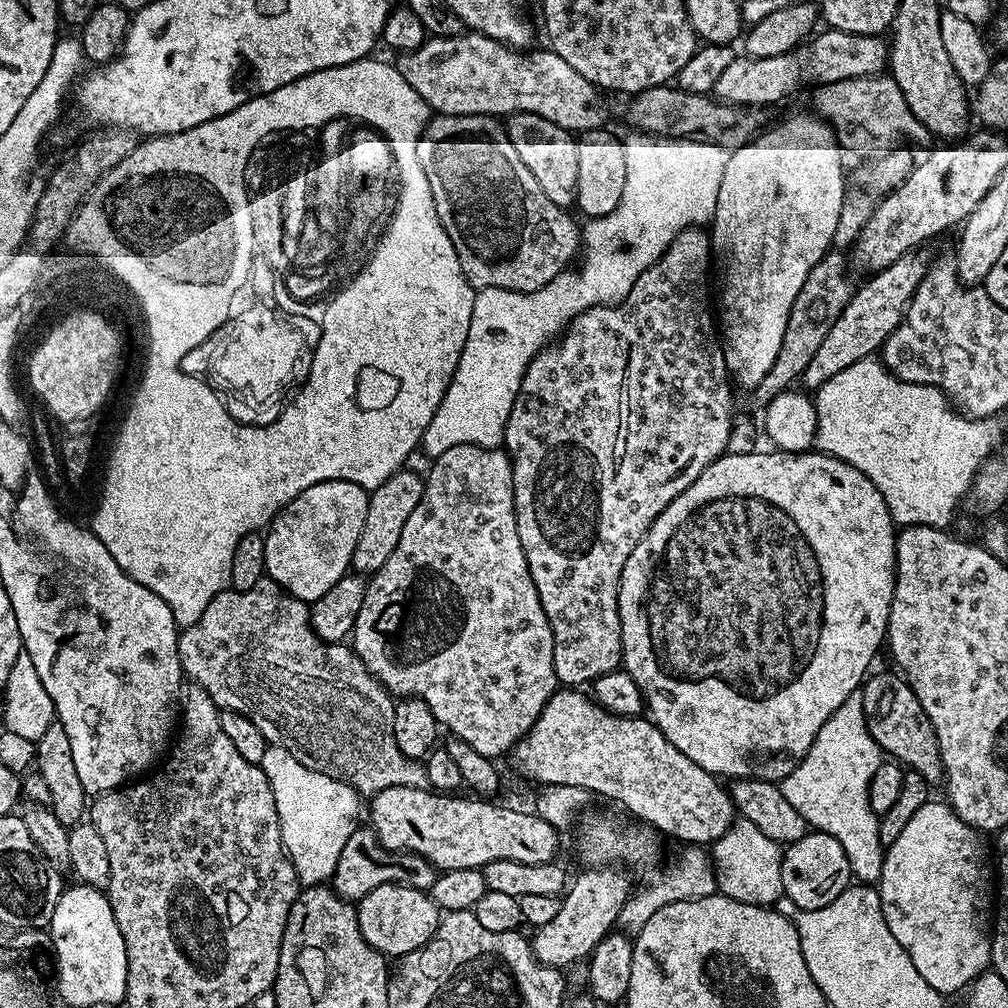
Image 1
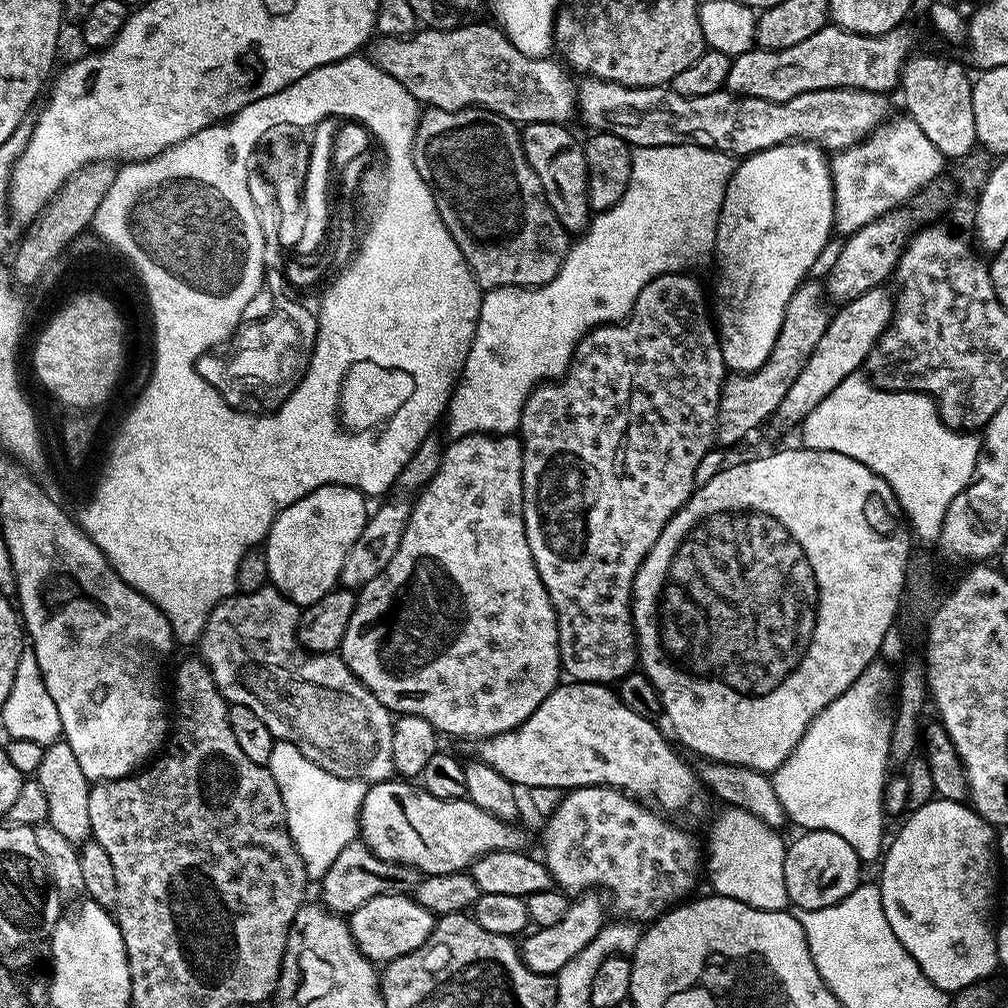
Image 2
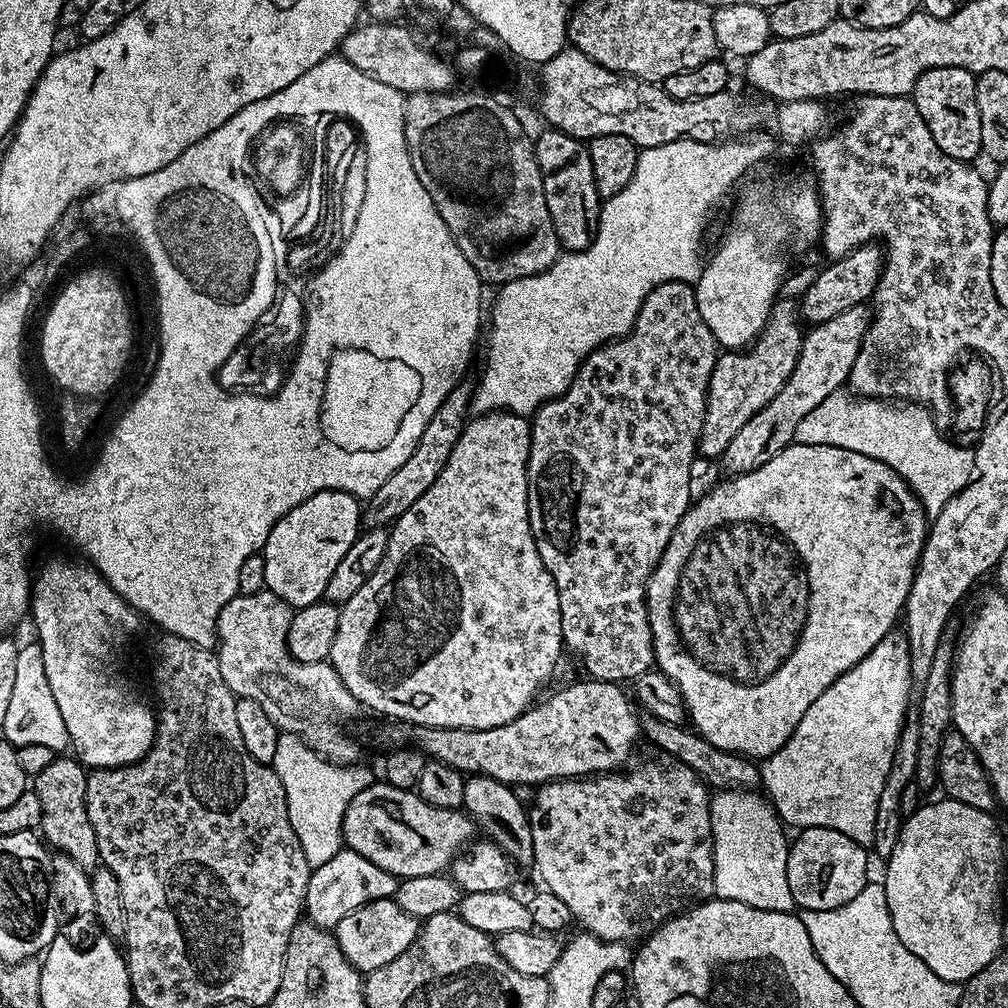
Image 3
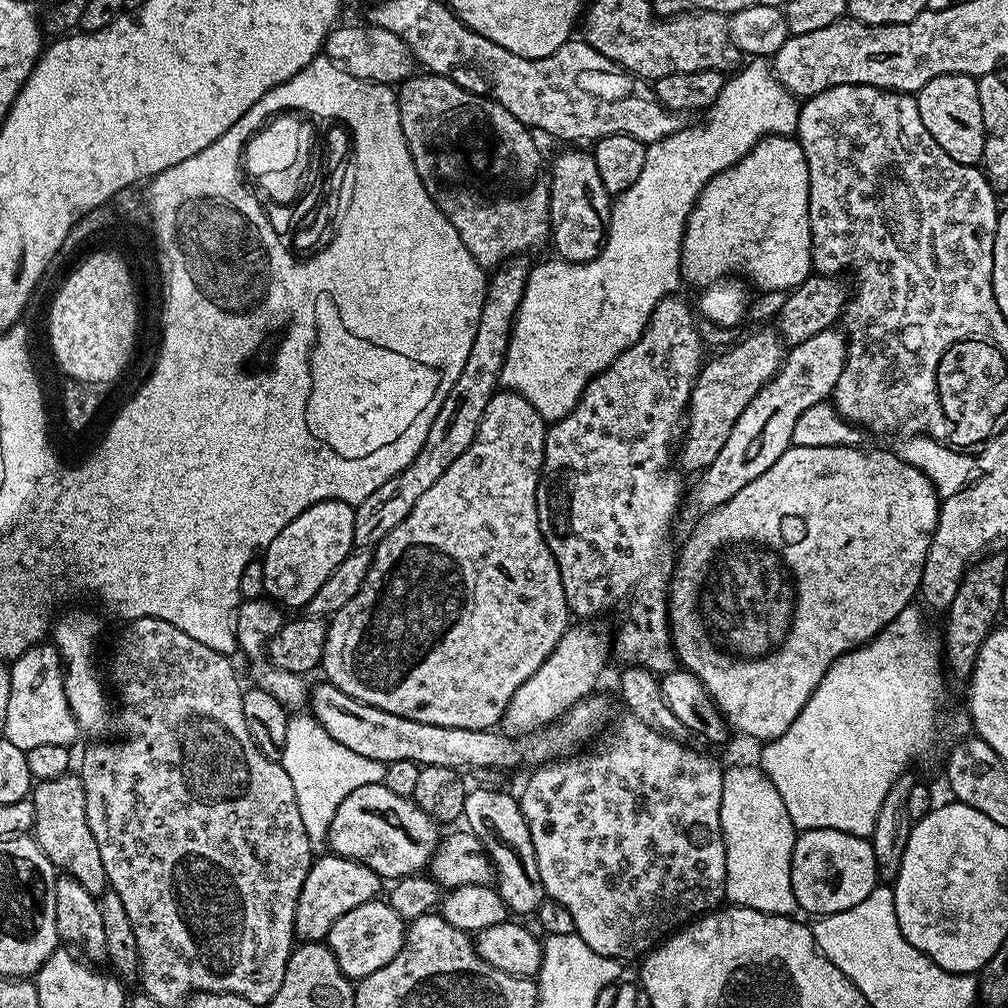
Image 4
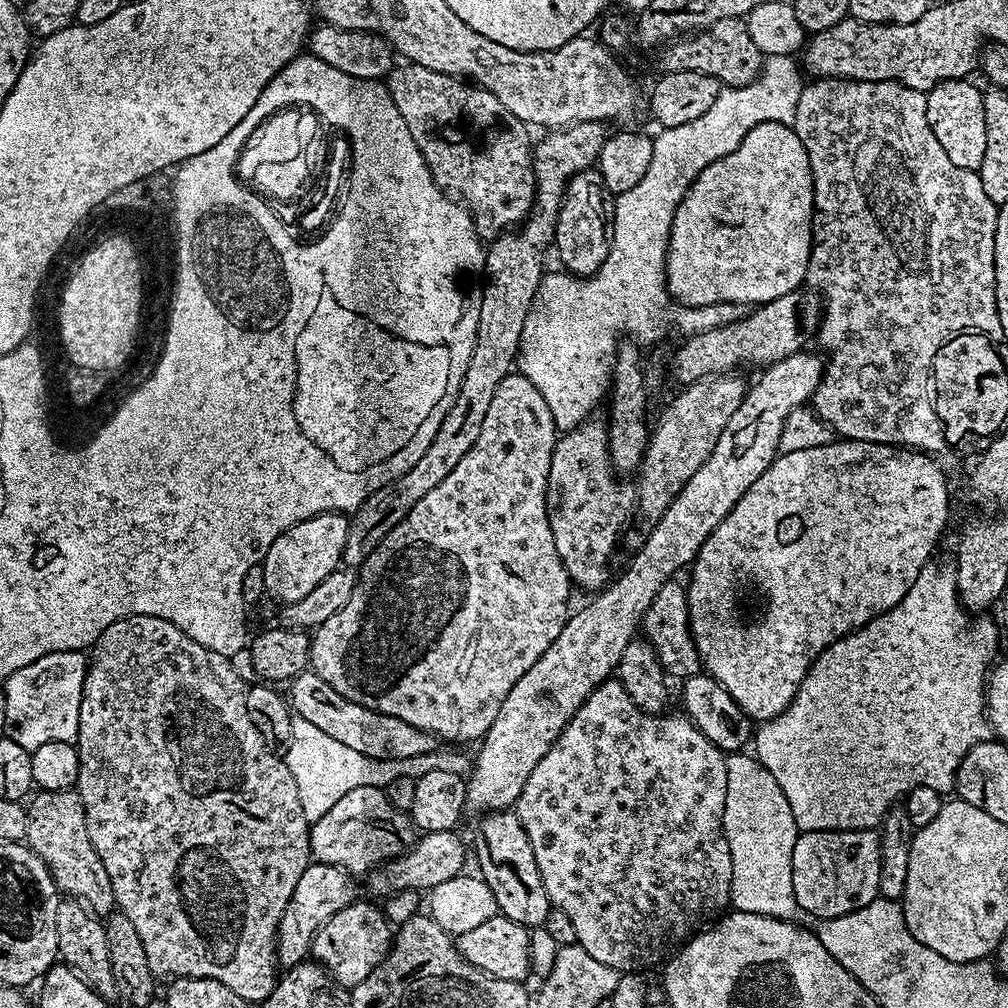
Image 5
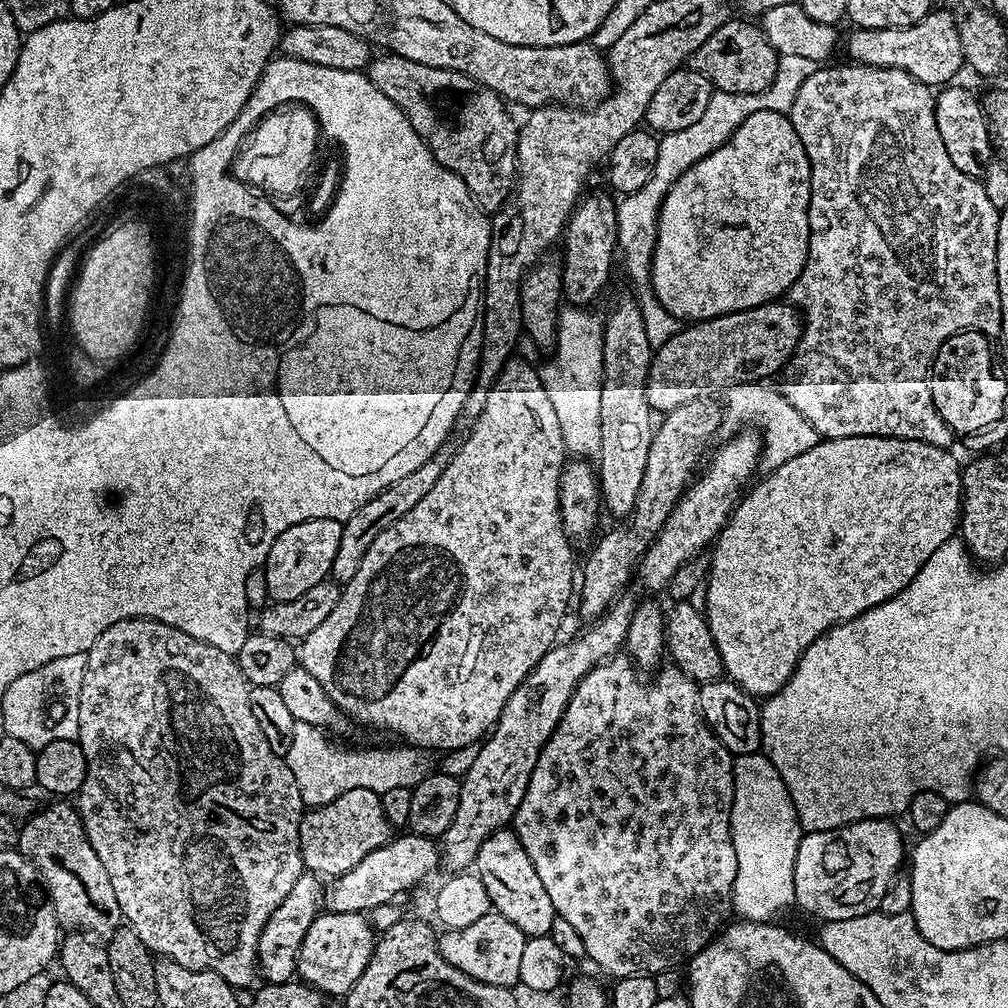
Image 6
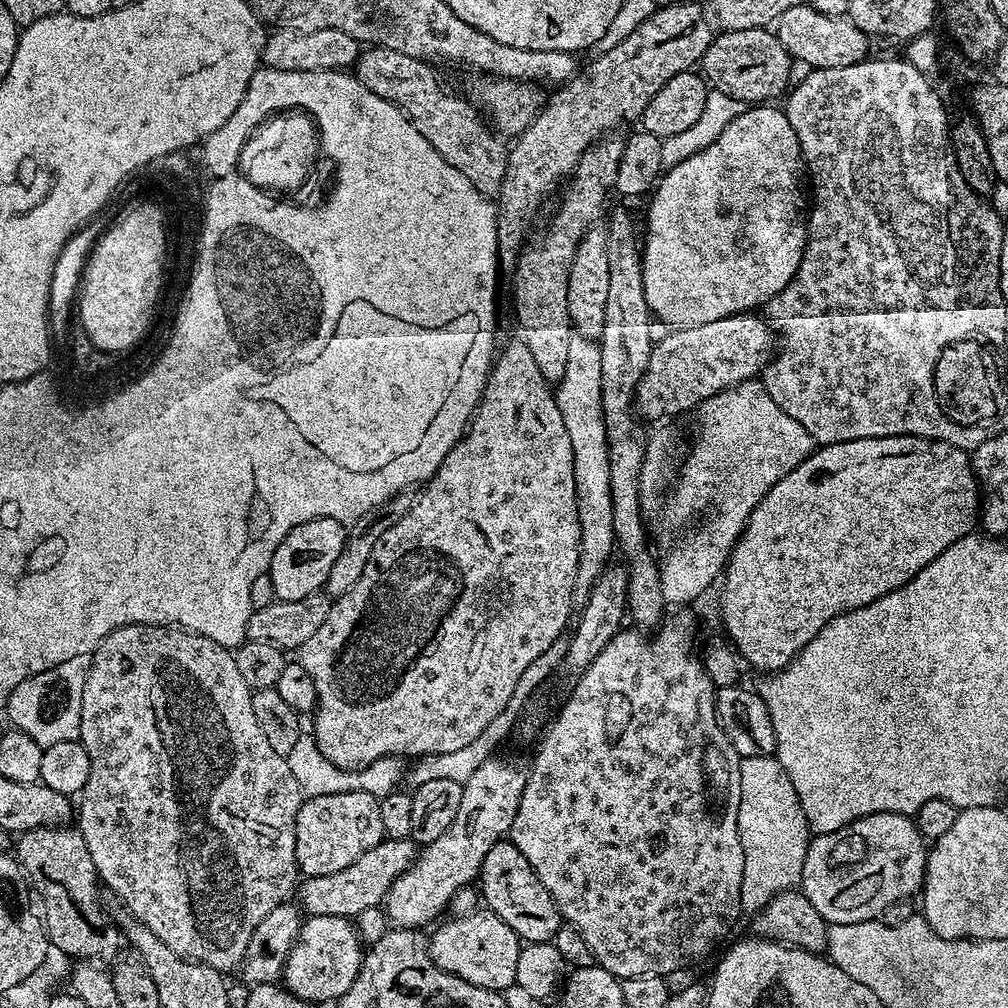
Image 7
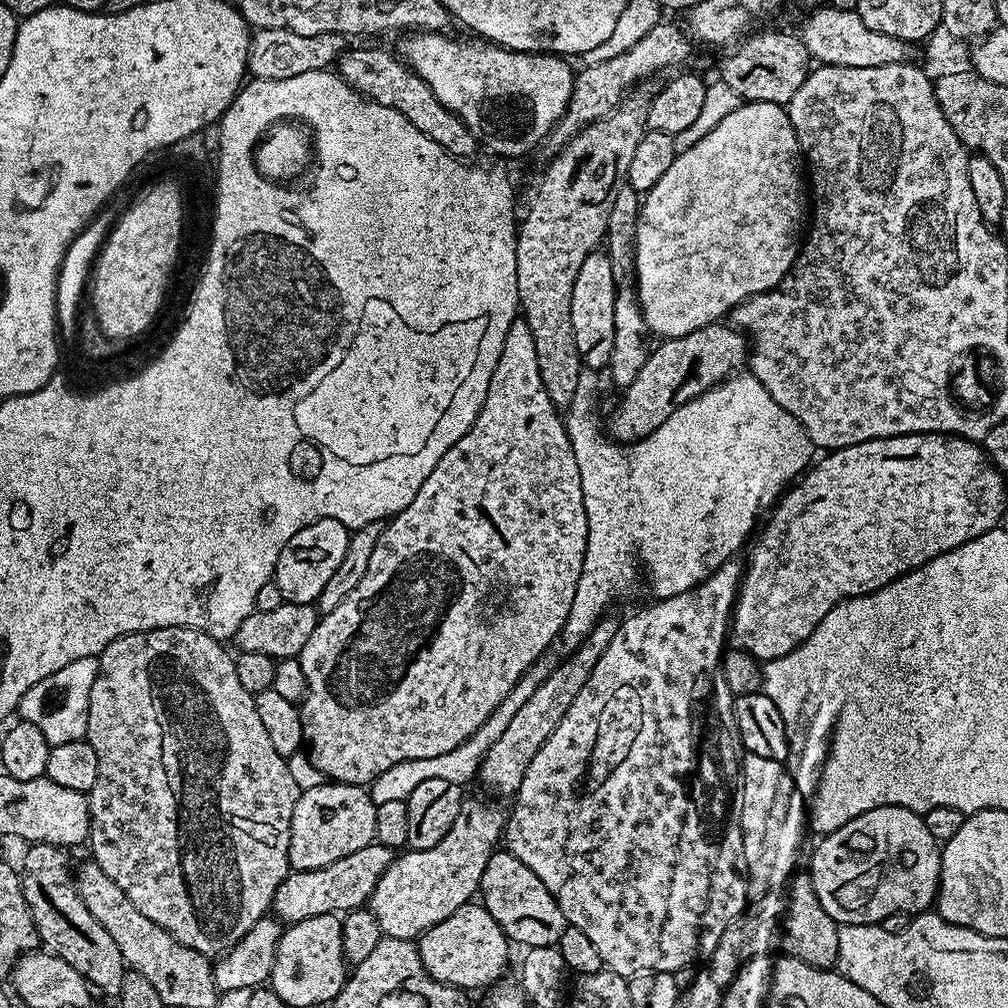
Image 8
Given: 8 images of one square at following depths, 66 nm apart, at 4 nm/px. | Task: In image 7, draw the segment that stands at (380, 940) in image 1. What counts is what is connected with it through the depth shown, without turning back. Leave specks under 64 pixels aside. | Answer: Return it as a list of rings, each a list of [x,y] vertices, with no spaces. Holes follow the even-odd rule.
[[[308,916],[300,925],[294,946],[286,958],[283,987],[298,998],[319,1002],[339,1001],[350,990],[360,969],[362,945],[355,923],[347,916]]]

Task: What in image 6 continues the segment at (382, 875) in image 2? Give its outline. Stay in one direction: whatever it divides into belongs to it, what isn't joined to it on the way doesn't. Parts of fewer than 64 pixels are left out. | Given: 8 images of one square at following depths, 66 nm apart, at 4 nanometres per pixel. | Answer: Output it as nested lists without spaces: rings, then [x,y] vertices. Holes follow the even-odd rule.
[[[304,871],[298,878],[294,890],[282,898],[282,906],[266,918],[266,926],[258,938],[256,963],[263,979],[270,984],[286,984],[296,976],[296,963],[302,946],[302,938],[306,938],[306,930],[310,930],[310,922],[319,916],[324,903],[324,888],[321,877],[315,872]]]

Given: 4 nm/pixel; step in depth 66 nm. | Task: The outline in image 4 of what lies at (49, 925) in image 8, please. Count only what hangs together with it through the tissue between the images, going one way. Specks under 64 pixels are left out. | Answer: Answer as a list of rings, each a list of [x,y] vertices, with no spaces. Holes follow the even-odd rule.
[[[65,774],[39,781],[30,799],[34,806],[31,835],[36,845],[63,875],[73,876],[92,896],[99,897],[108,884],[108,875],[102,866],[102,854],[98,854],[98,842],[94,842],[94,834],[90,834],[90,822],[86,822],[86,794],[79,775]]]

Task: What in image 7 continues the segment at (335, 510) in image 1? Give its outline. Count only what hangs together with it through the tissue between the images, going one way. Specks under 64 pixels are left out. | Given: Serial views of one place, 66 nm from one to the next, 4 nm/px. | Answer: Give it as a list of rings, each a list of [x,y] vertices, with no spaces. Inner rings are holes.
[[[318,518],[302,522],[302,526],[294,526],[294,530],[290,530],[290,534],[286,534],[274,550],[274,558],[266,573],[270,582],[274,582],[277,600],[301,600],[321,591],[334,561],[338,559],[338,554],[342,554],[345,535],[345,525],[334,518]]]

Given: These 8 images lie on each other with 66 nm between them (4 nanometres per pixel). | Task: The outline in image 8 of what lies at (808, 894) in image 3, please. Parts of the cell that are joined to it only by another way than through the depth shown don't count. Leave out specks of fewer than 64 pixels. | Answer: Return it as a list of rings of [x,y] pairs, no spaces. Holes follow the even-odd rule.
[[[878,806],[874,810],[866,810],[866,814],[858,814],[858,818],[846,822],[846,826],[842,826],[838,830],[827,833],[821,840],[824,841],[812,852],[812,869],[810,869],[810,875],[812,877],[812,884],[816,887],[818,902],[822,902],[822,910],[826,910],[826,914],[830,914],[830,918],[834,918],[837,925],[879,924],[880,921],[890,918],[890,914],[898,914],[899,912],[919,914],[929,911],[935,905],[936,893],[940,890],[941,845],[937,843],[934,835],[930,834],[929,830],[927,830],[926,822],[921,813],[912,812],[902,806]]]

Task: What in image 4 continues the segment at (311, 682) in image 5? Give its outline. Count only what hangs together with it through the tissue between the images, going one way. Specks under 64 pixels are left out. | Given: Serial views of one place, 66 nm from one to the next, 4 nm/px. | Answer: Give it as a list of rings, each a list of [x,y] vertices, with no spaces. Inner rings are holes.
[[[327,682],[313,683],[310,695],[306,701],[310,715],[334,738],[334,742],[342,742],[346,750],[354,750],[354,754],[362,754],[366,758],[374,758],[374,762],[382,762],[385,766],[394,762],[414,762],[425,768],[430,766],[446,766],[457,770],[464,768],[508,768],[513,764],[520,768],[523,764],[539,766],[554,760],[559,760],[575,753],[584,740],[608,716],[608,700],[601,694],[593,694],[584,700],[579,700],[565,716],[554,724],[538,732],[527,734],[509,734],[504,730],[462,730],[458,726],[434,726],[430,722],[414,722],[414,718],[402,718],[398,714],[390,714],[386,710],[378,710],[378,706],[370,706],[366,702],[358,702],[350,698],[342,690],[338,690]]]

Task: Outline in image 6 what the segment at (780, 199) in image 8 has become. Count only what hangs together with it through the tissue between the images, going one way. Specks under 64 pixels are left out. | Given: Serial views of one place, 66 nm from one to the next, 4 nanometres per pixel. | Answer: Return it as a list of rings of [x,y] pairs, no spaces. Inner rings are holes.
[[[776,111],[750,114],[726,143],[695,163],[667,192],[652,253],[653,295],[684,322],[752,309],[785,295],[808,257],[811,177],[809,156],[791,117]]]

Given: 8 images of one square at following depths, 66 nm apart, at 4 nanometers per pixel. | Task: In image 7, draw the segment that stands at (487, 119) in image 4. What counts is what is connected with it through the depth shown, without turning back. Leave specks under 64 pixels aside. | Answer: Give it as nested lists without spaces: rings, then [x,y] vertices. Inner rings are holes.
[[[372,46],[361,51],[354,65],[354,75],[370,94],[378,94],[378,98],[386,98],[386,102],[404,111],[418,134],[422,134],[422,138],[426,138],[450,166],[462,170],[479,192],[489,198],[495,197],[506,174],[509,145],[489,127],[471,99],[451,92],[432,68],[435,67],[427,60]]]

